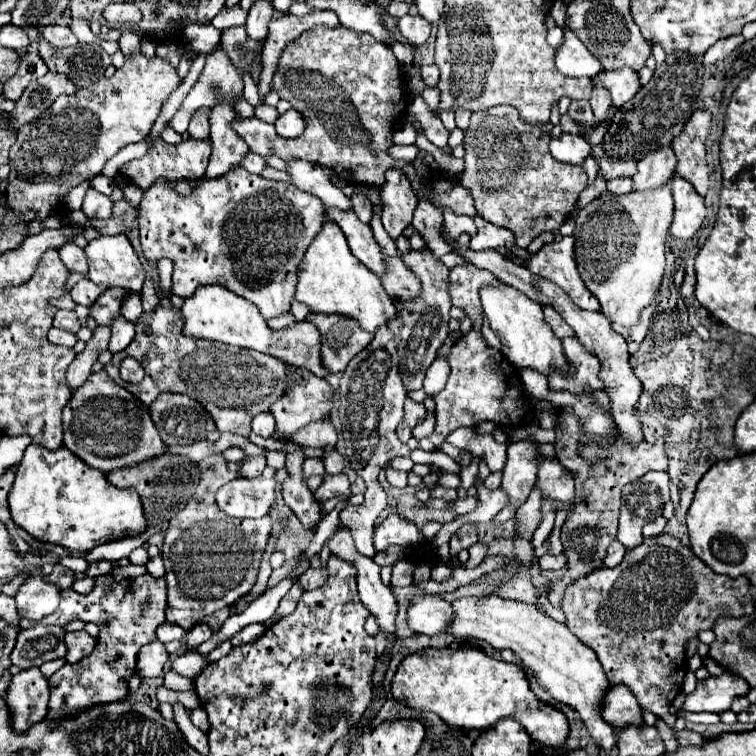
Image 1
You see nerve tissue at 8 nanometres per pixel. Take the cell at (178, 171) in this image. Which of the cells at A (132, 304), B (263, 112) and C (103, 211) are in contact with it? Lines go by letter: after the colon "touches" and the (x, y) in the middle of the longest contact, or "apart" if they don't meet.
A: apart
B: apart
C: apart

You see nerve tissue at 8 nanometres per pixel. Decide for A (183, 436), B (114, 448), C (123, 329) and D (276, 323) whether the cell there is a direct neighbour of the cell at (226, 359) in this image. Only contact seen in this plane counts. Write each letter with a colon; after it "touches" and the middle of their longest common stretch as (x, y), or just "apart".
A: touches (191, 398)
B: touches (132, 394)
C: touches (130, 342)
D: apart

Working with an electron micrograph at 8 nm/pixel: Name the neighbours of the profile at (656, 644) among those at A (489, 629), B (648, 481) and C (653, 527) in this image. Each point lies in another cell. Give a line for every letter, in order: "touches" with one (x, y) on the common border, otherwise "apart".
A: touches (591, 650)
B: touches (636, 546)
C: touches (653, 536)

